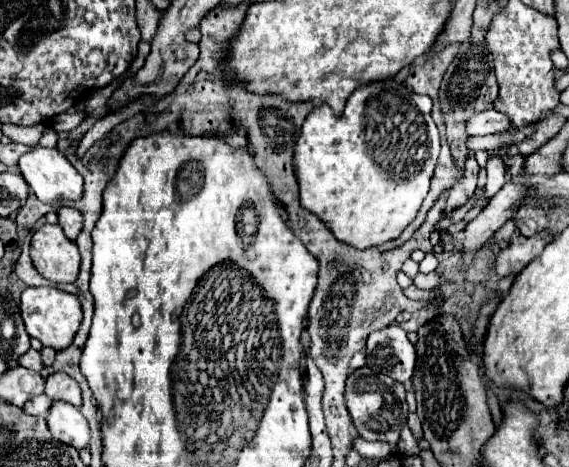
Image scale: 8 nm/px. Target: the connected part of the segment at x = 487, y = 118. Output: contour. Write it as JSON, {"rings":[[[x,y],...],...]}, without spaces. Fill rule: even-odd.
{"rings":[[[486,109],[478,115],[472,115],[466,123],[468,135],[490,135],[490,133],[502,133],[508,131],[510,123],[504,113],[498,113],[494,109]]]}

